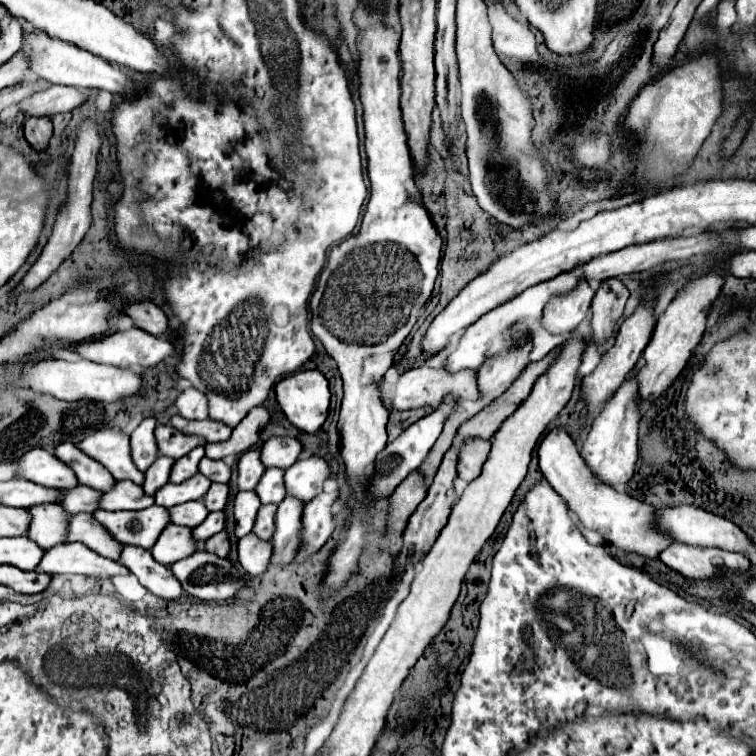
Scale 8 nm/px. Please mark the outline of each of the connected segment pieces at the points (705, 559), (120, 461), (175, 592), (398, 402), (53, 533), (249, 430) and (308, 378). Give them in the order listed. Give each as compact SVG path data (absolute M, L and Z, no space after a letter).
M676 541L666 547L658 559L690 579L708 579L722 571L744 573L750 569L750 563L742 553L722 551L718 547L694 547Z
M102 429L80 441L78 449L102 463L116 481L130 479L136 485L142 485L144 473L140 473L130 459L130 441L126 435L116 433L114 429Z
M122 547L122 555L118 559L130 573L138 577L138 581L154 595L164 599L178 599L182 595L182 587L178 579L170 573L166 565L154 561L152 553L142 547Z
M414 367L408 369L398 377L394 385L390 385L386 379L382 379L380 391L382 391L382 401L386 407L398 409L398 411L408 411L416 407L438 407L444 395L452 393L458 395L458 399L478 399L478 387L476 387L476 373L474 371L458 371L458 373L448 373L446 369L430 369L430 367Z
M42 503L28 509L30 511L30 531L26 531L28 539L34 539L38 547L50 549L58 543L66 543L66 525L68 515L56 503Z
M254 407L240 425L232 431L232 437L224 443L208 443L206 457L210 459L224 459L226 455L240 455L248 451L260 437L260 431L268 423L270 413L264 407Z
M300 371L276 385L276 399L286 419L304 433L316 433L328 417L330 389L320 371Z

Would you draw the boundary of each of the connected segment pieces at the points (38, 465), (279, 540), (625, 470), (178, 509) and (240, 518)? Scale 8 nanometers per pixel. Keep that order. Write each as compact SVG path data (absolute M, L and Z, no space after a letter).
M32 449L14 461L18 465L16 477L30 479L50 489L72 489L78 485L74 471L58 461L46 449Z
M284 497L276 513L276 531L270 539L272 543L272 563L288 565L292 563L300 545L300 519L302 503L292 497Z
M628 377L622 383L622 387L614 393L614 397L606 403L604 411L594 419L592 431L580 451L584 463L594 473L594 477L610 487L626 485L634 475L634 467L638 461L638 421L640 421L640 411L636 403L638 403L638 387Z
M188 501L188 503L182 503L182 505L170 507L168 513L170 513L170 521L174 525L184 525L184 527L194 529L206 519L206 515L210 511L206 511L202 501Z
M240 491L234 501L234 519L236 519L236 537L242 539L252 531L256 513L260 509L260 499L254 491Z

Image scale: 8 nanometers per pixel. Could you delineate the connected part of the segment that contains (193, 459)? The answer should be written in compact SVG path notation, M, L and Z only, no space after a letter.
M196 447L188 455L178 459L174 463L172 471L170 471L170 481L172 483L182 483L182 481L190 479L198 471L198 463L200 463L202 457L204 457L204 447Z

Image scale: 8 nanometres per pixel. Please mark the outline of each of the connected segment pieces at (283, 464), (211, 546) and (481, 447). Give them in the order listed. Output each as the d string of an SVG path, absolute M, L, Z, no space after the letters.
M270 437L260 451L260 459L264 467L278 467L288 469L296 463L298 455L302 451L302 445L298 439L292 437Z
M222 531L218 535L212 535L208 541L206 541L206 551L208 553L214 553L218 557L226 557L228 551L230 551L230 541L228 541L228 535Z
M466 439L466 443L462 443L462 451L458 451L458 477L462 477L464 481L476 479L488 457L488 451L490 441Z

